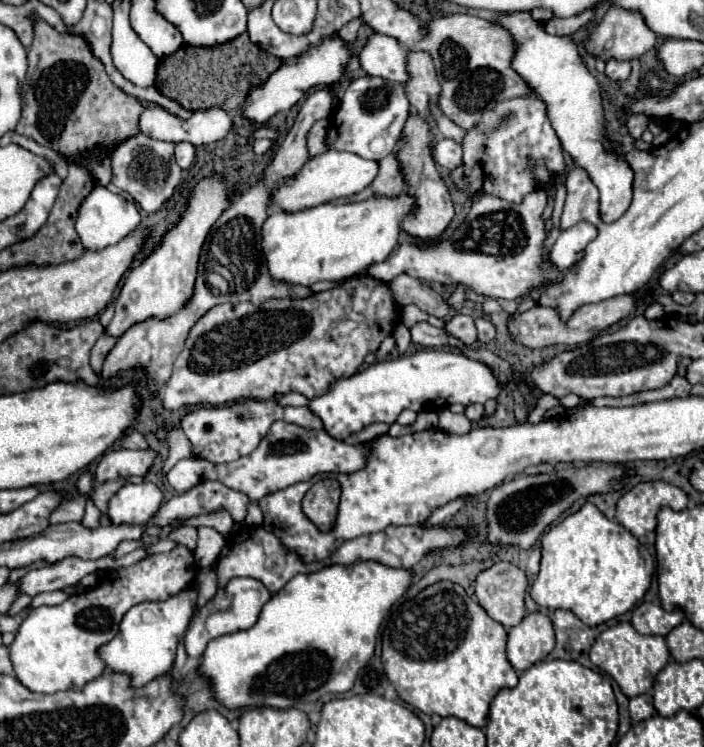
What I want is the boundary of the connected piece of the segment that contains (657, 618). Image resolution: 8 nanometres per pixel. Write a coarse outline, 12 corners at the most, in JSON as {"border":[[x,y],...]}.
{"border":[[641,602],[631,616],[639,634],[667,636],[683,620],[683,610],[665,612]]}

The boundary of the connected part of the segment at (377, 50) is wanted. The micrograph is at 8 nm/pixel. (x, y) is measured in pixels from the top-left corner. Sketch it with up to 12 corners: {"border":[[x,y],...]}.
{"border":[[373,34],[359,54],[361,68],[407,84],[407,50]]}

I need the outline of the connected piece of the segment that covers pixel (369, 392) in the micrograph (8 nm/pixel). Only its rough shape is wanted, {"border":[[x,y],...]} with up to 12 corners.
{"border":[[445,350],[371,364],[309,408],[333,438],[405,408],[485,404],[491,366]]}

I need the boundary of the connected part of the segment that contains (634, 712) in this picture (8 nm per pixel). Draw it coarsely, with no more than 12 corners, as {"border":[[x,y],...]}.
{"border":[[651,694],[629,700],[633,722],[653,716]]}

